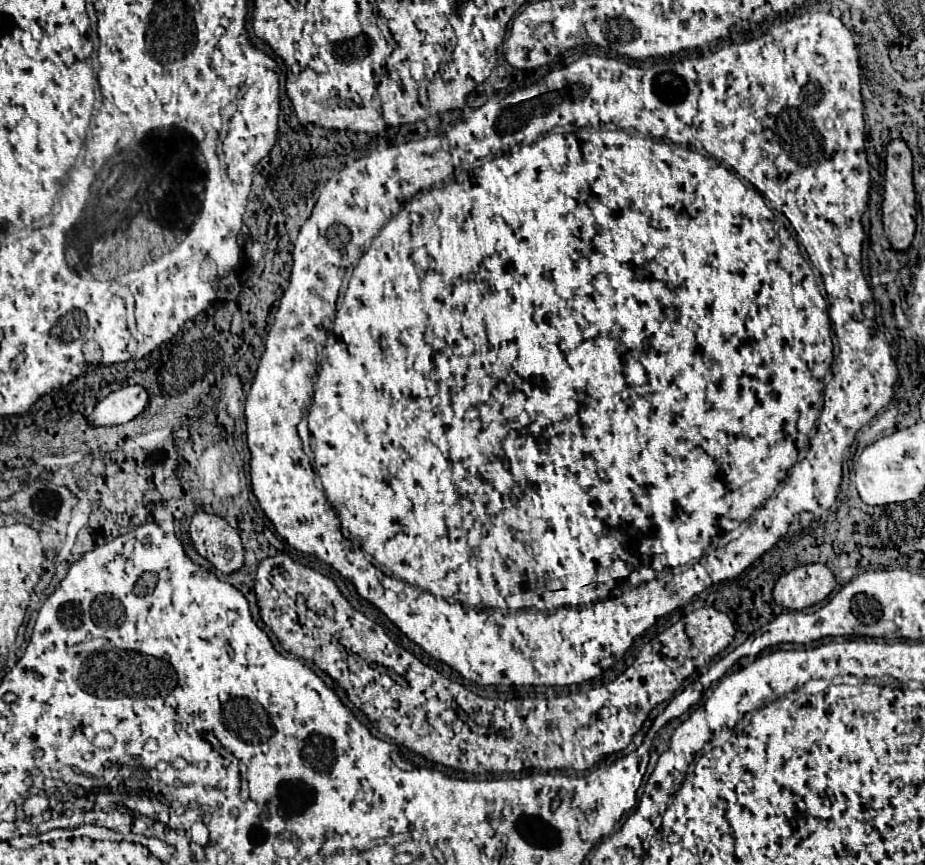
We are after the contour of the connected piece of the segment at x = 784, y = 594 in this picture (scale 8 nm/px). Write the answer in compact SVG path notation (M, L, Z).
M805 564L783 574L775 588L773 600L789 610L803 610L825 600L835 588L835 578L825 564Z

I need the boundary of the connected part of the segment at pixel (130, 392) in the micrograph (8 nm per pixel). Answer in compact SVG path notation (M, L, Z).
M139 384L125 386L103 398L91 412L89 422L93 426L125 424L137 418L147 404L149 404L149 392L143 386Z

